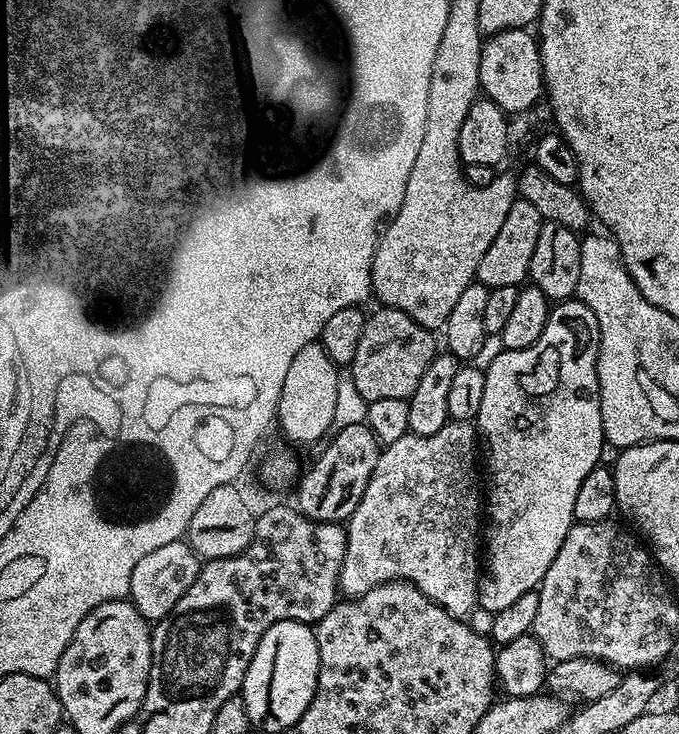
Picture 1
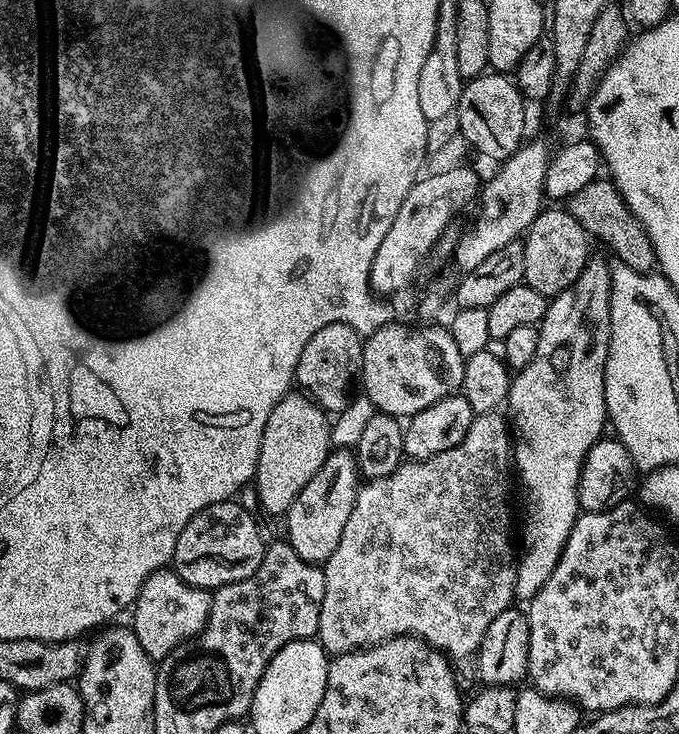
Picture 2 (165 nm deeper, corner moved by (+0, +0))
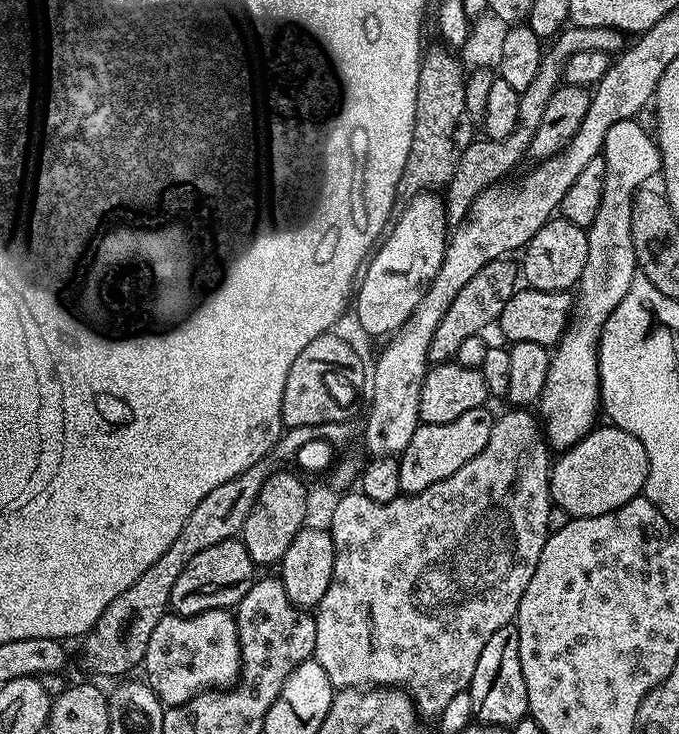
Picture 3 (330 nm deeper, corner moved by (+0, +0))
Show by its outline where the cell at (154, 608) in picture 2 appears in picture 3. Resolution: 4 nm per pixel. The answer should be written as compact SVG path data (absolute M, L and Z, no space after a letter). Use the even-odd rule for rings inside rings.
M215 608L199 612L197 616L178 616L166 614L154 626L154 634L150 634L150 646L146 646L142 672L145 672L146 683L152 689L165 709L183 708L200 693L212 689L228 690L240 678L240 643L236 629L236 617L227 608Z

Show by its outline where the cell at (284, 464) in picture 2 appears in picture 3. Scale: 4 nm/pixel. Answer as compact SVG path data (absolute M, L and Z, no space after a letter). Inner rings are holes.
M275 471L259 491L259 496L240 535L252 562L258 566L279 563L289 549L290 543L305 525L307 521L305 518L306 490L303 484L288 472Z

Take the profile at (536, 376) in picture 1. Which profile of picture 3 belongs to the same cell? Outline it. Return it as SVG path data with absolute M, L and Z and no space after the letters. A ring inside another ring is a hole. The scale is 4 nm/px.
M636 118L614 122L614 126L606 130L602 153L602 202L598 204L594 222L586 230L586 270L582 270L582 278L574 296L574 311L568 330L551 349L552 361L546 374L546 386L538 401L542 431L549 445L556 450L573 448L597 423L596 412L598 416L602 404L598 374L600 335L618 302L626 298L630 282L638 275L632 241L632 198L651 181L648 180L651 176L659 177L662 172L660 145L656 143L653 133L649 129L647 132L640 122Z

